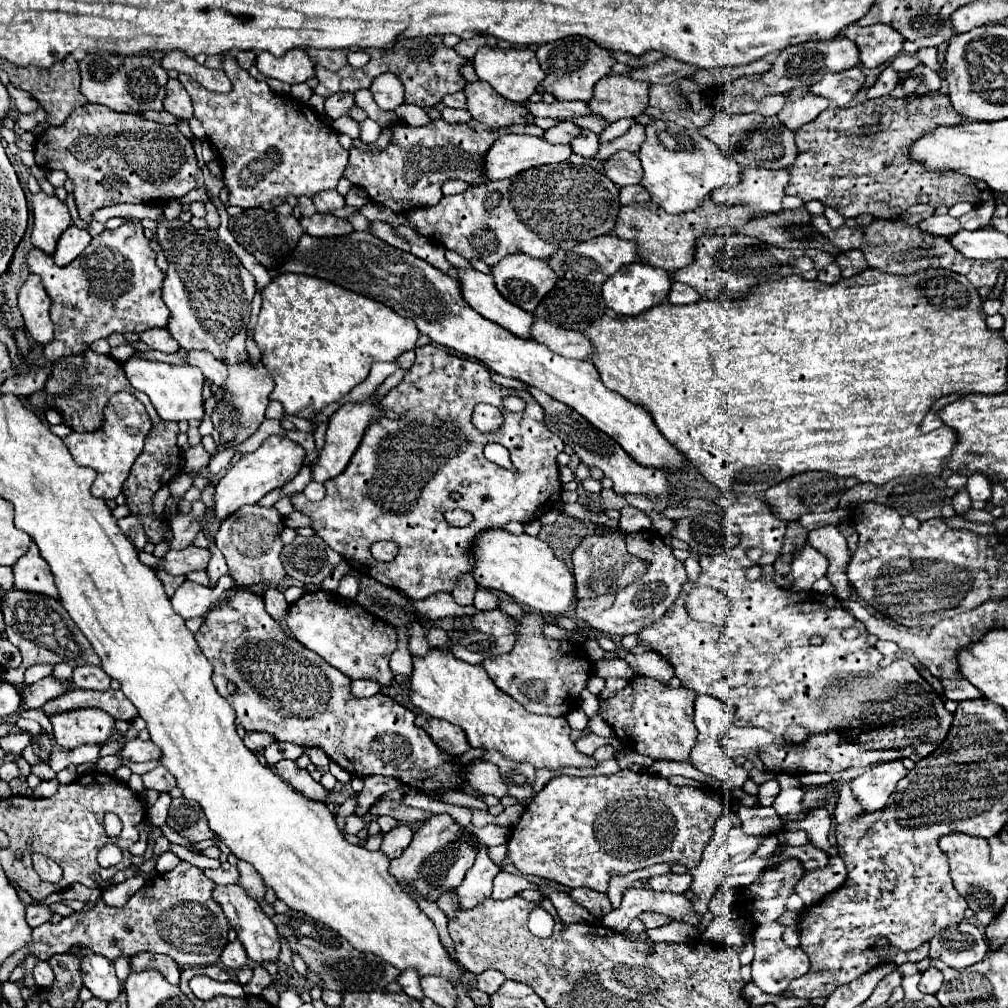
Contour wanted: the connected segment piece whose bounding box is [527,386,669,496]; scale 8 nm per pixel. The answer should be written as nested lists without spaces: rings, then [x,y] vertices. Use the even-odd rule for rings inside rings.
[[[527,386],[527,392],[541,404],[541,408],[545,410],[545,426],[557,434],[567,446],[573,448],[573,452],[579,456],[579,460],[587,466],[597,466],[607,478],[613,480],[615,492],[617,494],[645,494],[645,496],[661,496],[667,494],[669,490],[669,482],[667,482],[667,472],[657,470],[657,468],[643,468],[639,466],[635,460],[631,460],[631,456],[607,434],[603,434],[601,430],[597,430],[593,424],[589,424],[581,414],[577,414],[575,410],[571,410],[567,404],[549,398],[549,394],[541,392],[539,388]]]

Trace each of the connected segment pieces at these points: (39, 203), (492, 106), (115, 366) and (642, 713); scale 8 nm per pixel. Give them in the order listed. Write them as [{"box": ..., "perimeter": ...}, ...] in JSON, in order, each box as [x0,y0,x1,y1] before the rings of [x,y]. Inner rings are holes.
[{"box":[31,192,71,254],"perimeter":[[[45,192],[33,194],[33,234],[31,242],[45,254],[53,254],[59,236],[71,226],[71,214],[63,200],[47,196]]]},{"box":[463,80,533,128],"perimeter":[[[483,80],[467,82],[463,92],[467,96],[467,110],[477,122],[483,122],[491,128],[503,128],[511,124],[533,124],[533,116],[523,104],[505,100]]]},{"box":[43,350,137,432],"perimeter":[[[85,350],[83,354],[67,356],[55,362],[53,372],[43,386],[43,392],[55,398],[53,408],[63,416],[63,422],[73,432],[91,432],[101,428],[105,422],[103,410],[109,398],[119,390],[137,394],[137,390],[127,382],[121,364],[111,356],[101,356],[101,354],[95,354],[93,350]]]},{"box":[601,676,697,762],"perimeter":[[[635,676],[613,698],[601,702],[601,716],[613,728],[615,736],[625,748],[637,750],[653,760],[689,762],[689,752],[697,740],[697,728],[693,724],[693,700],[693,690],[685,690],[683,686],[669,688],[657,680]]]}]

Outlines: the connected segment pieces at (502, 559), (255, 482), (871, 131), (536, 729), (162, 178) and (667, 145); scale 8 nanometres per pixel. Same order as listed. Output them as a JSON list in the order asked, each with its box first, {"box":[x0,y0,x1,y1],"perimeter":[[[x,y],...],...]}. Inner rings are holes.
[{"box":[471,528,575,614],"perimeter":[[[487,528],[477,534],[471,544],[471,556],[475,566],[471,570],[475,582],[487,590],[499,590],[517,602],[529,606],[541,614],[565,614],[575,600],[573,574],[561,562],[553,550],[539,538],[529,534],[509,534],[503,528]]]},{"box":[215,434,305,520],"perimeter":[[[277,434],[269,436],[255,452],[241,456],[241,460],[235,466],[231,466],[225,472],[225,476],[217,482],[217,492],[215,492],[217,520],[227,518],[245,504],[257,504],[271,490],[277,490],[287,482],[291,482],[301,470],[303,462],[305,462],[303,446],[295,444],[287,436],[277,436]]]},{"box":[785,92,993,220],"perimeter":[[[939,92],[911,100],[887,96],[851,108],[827,108],[819,118],[795,130],[797,158],[787,166],[791,180],[785,186],[785,194],[797,196],[803,202],[819,200],[845,218],[873,214],[875,218],[887,220],[913,204],[985,204],[993,198],[993,192],[983,182],[979,188],[975,180],[963,178],[961,174],[931,174],[917,162],[911,162],[907,154],[911,142],[931,128],[939,124],[955,126],[961,122],[965,122],[965,118],[957,114],[949,98]],[[943,190],[953,192],[953,198],[945,200],[943,196],[947,194],[943,194]]]},{"box":[407,648,597,770],"perimeter":[[[431,648],[421,658],[413,656],[413,674],[409,676],[409,682],[407,682],[407,694],[413,706],[417,706],[423,714],[429,714],[433,718],[443,718],[451,724],[461,726],[473,748],[479,748],[479,746],[483,746],[485,750],[495,748],[503,756],[509,756],[517,762],[531,762],[535,768],[547,768],[547,770],[559,770],[567,766],[577,766],[577,768],[597,766],[597,762],[591,756],[581,754],[575,748],[575,744],[569,740],[569,726],[563,716],[553,718],[553,716],[539,716],[539,714],[527,712],[519,702],[515,702],[511,696],[507,696],[493,684],[493,680],[487,676],[483,666],[461,662],[451,654],[451,650]]]},{"box":[35,104,203,222],"perimeter":[[[85,104],[79,106],[67,122],[59,128],[49,126],[39,134],[39,146],[35,140],[35,162],[45,170],[65,170],[73,182],[73,196],[77,214],[83,222],[93,222],[93,212],[119,202],[133,204],[161,204],[171,198],[181,198],[193,188],[203,186],[203,172],[197,166],[197,158],[191,142],[179,132],[177,126],[165,126],[145,120],[141,114],[121,114],[107,106]]]},{"box":[639,120,739,214],"perimeter":[[[651,120],[645,126],[645,142],[639,148],[643,166],[641,186],[651,194],[665,212],[679,214],[699,206],[715,188],[725,184],[739,184],[739,164],[729,160],[711,140],[699,130],[687,130],[675,122]]]}]

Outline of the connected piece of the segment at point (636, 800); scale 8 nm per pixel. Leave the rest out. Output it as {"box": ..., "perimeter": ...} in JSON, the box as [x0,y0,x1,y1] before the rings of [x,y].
{"box":[507,770,727,892],"perimeter":[[[619,770],[613,776],[557,776],[525,806],[523,816],[511,828],[507,842],[507,856],[511,864],[525,876],[545,878],[569,888],[591,888],[605,892],[611,880],[611,872],[629,874],[633,870],[653,864],[683,864],[695,868],[701,862],[703,848],[711,838],[715,822],[727,812],[727,800],[719,792],[705,794],[695,786],[675,786],[667,778],[649,774]]]}

